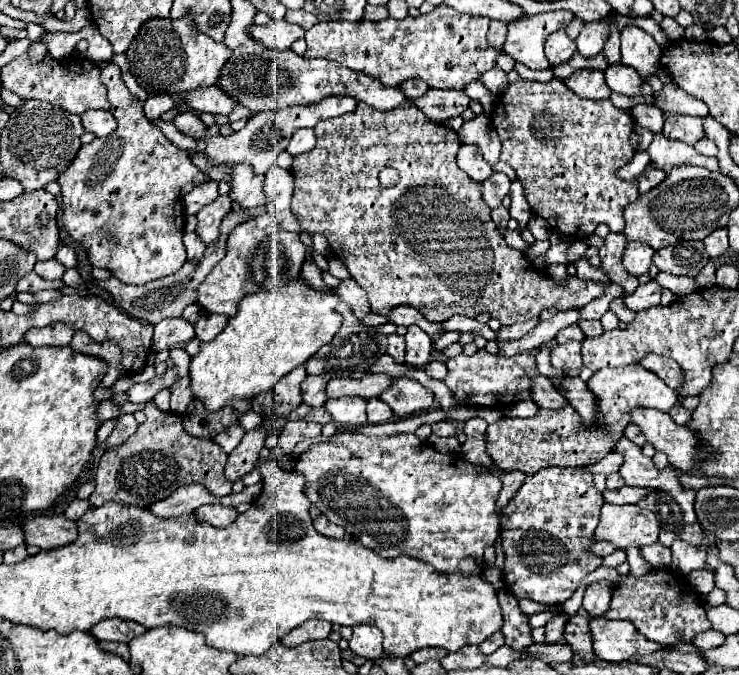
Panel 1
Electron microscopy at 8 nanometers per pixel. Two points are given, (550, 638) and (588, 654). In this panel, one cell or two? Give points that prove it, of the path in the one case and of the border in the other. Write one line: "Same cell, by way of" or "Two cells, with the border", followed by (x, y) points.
Two cells, with the border (563, 642), (562, 629), (564, 629), (568, 618)

